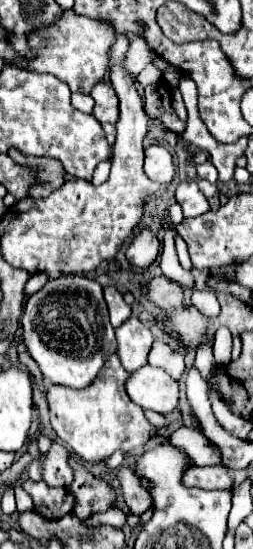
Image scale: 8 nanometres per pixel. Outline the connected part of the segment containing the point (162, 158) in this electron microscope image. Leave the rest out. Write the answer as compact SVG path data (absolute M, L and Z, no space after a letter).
M150 145L146 151L146 159L144 159L144 171L152 181L158 181L162 185L168 185L176 173L172 155L166 147L162 145Z

